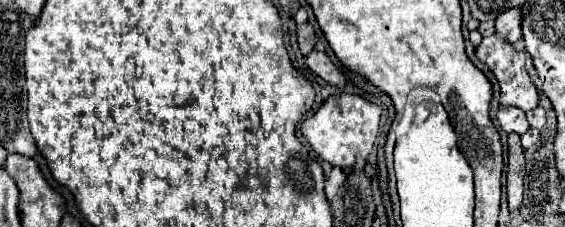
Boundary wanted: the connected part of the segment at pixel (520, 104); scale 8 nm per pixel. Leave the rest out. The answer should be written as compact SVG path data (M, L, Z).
M490 35L476 47L476 57L486 63L498 79L502 89L500 105L514 105L522 111L538 107L538 91L526 73L524 53L514 51L514 47L498 39L498 35Z

